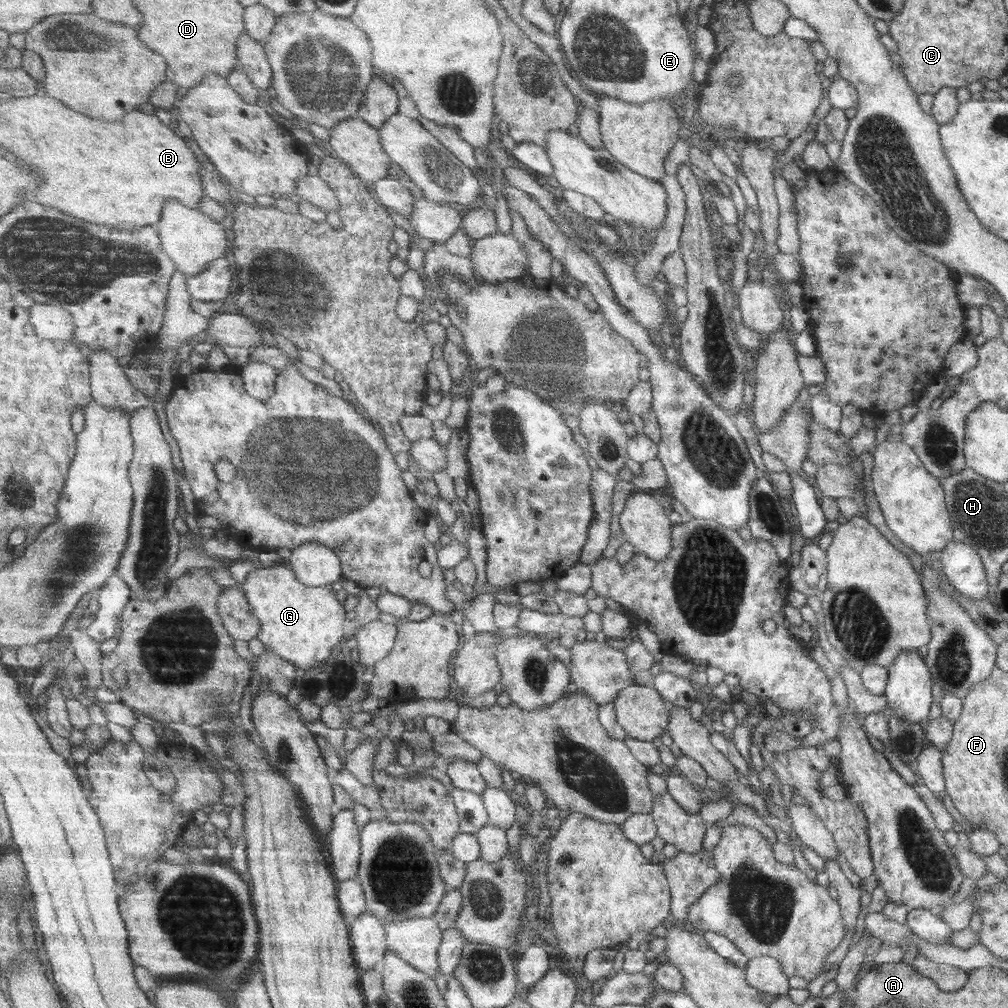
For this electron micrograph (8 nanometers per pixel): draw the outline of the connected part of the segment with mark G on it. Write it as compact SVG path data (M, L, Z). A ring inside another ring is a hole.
M274 564L268 568L253 569L248 573L242 587L248 598L249 604L261 622L261 633L258 640L262 642L265 648L285 660L292 662L295 666L302 669L313 668L327 660L334 652L335 648L344 643L345 637L349 631L347 612L339 600L337 594L329 586L305 586L289 566Z

